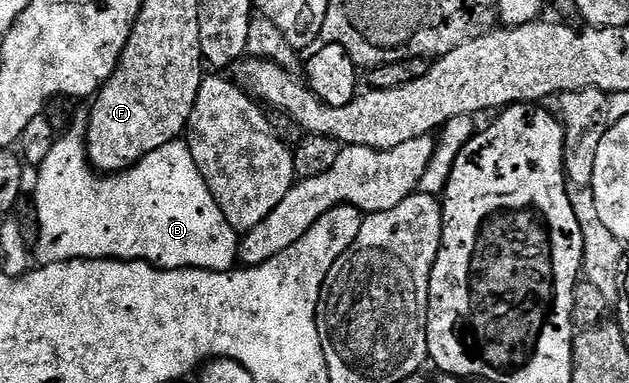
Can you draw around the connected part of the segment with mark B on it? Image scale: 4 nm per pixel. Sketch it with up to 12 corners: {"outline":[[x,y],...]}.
{"outline":[[187,140],[88,185],[39,165],[34,257],[226,273],[238,230]]}

